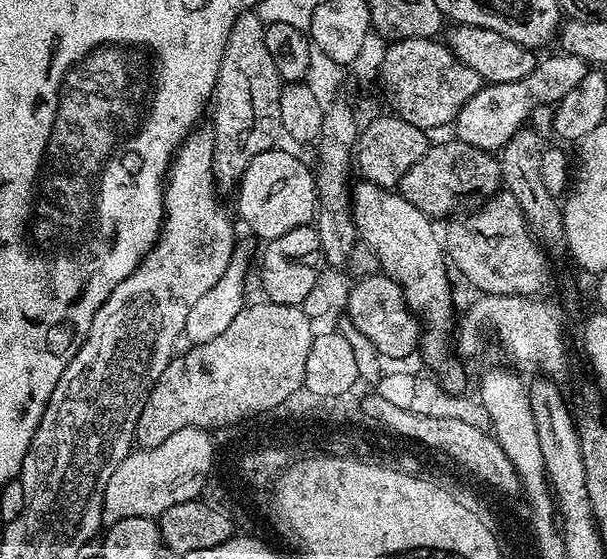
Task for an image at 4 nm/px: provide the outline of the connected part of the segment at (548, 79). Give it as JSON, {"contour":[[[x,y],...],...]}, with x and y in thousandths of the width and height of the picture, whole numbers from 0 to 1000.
{"contour":[[[914,95],[893,104],[868,138],[840,148],[807,148],[794,159],[753,204],[750,229],[751,247],[761,256],[774,256],[796,270],[824,272],[848,238],[873,218],[888,188],[911,188],[947,159],[974,125],[972,114],[951,100]]]}

